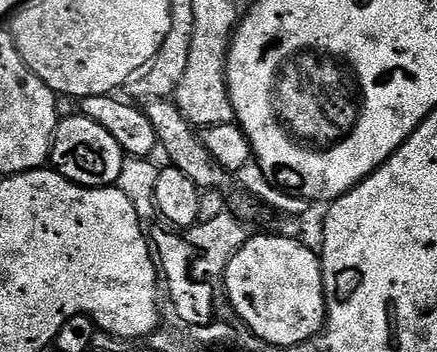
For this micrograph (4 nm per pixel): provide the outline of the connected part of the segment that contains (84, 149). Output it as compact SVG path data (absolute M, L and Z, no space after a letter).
M74 114L58 123L53 135L53 147L49 150L49 160L60 176L66 176L80 188L108 188L116 185L119 174L123 170L123 162L127 159L121 148L99 122L91 122L91 118Z

